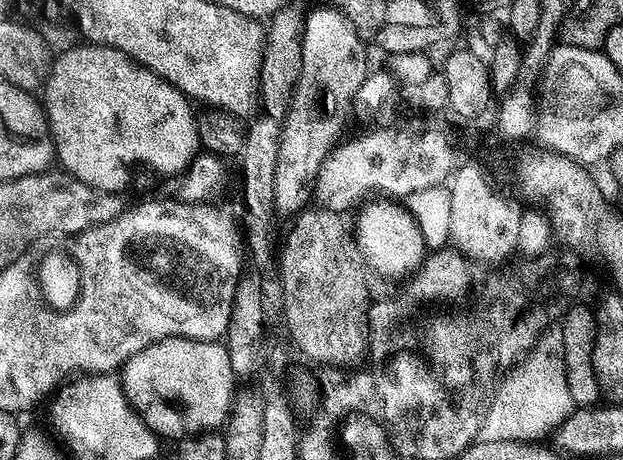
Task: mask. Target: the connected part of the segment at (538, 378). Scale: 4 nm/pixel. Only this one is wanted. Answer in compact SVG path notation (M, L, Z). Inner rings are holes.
M559 327L547 329L535 338L530 353L532 358L513 364L509 368L513 369L501 379L488 405L488 415L484 417L487 440L540 443L551 433L553 436L561 423L573 413L574 406L565 386L562 331Z

